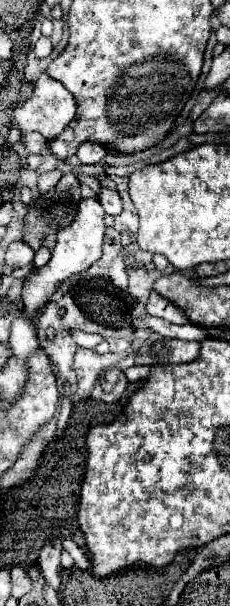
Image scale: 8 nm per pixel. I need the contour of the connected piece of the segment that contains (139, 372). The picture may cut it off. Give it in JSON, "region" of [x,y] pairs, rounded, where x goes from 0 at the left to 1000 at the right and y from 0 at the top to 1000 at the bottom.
{"region":[[[565,606],[543,612],[543,620],[565,632],[587,632],[604,625],[648,622],[648,606]]]}

